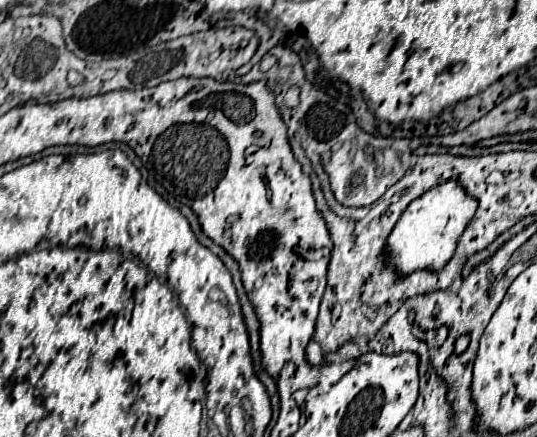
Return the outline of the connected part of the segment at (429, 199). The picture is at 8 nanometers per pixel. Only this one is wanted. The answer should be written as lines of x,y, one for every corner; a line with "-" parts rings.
448,180
442,186
432,188
418,200
414,200
406,212
400,216
396,228
392,230
388,238
388,252
390,252
390,264
398,268
402,274
420,270
420,268
442,268
456,248
456,240
468,226
468,220
474,216
476,200
470,198
456,180

